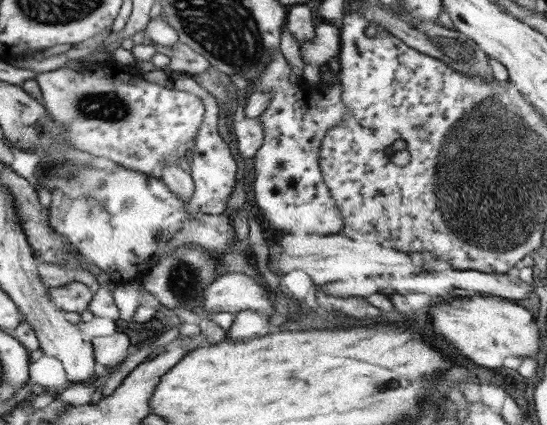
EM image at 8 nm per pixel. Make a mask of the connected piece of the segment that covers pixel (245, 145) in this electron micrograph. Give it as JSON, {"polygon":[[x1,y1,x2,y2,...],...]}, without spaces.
{"polygon":[[236,107,236,113,233,113,233,126,238,152,243,158,252,158,256,151,262,145,262,126,260,119,246,119,240,113,240,107]]}

